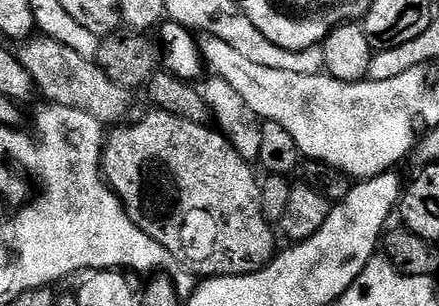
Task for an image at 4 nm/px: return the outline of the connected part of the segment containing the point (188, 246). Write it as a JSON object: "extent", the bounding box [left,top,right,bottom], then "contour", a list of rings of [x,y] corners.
{"extent":[101,109,279,277],"contour":[[[149,109],[134,127],[125,126],[114,126],[104,140],[101,154],[104,180],[120,199],[132,223],[147,233],[147,237],[163,244],[171,253],[174,264],[182,263],[197,277],[212,277],[250,275],[273,262],[273,256],[279,251],[278,236],[261,212],[258,176],[253,176],[249,168],[252,166],[220,131],[156,109]]]}

